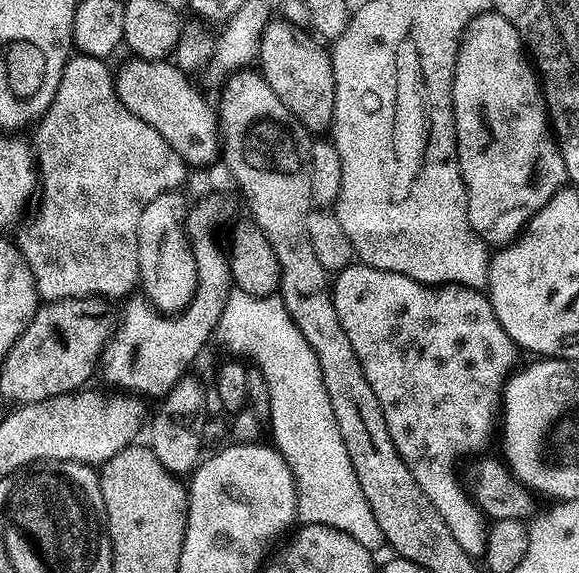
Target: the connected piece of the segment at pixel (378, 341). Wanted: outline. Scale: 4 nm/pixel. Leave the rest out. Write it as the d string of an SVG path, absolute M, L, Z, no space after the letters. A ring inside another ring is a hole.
M360 262L334 276L333 298L341 329L345 329L353 353L361 361L361 369L365 369L365 381L373 385L373 393L381 401L385 425L389 425L389 437L397 445L397 453L409 465L409 473L413 473L433 509L445 517L445 525L457 537L457 545L473 557L482 556L489 523L468 488L459 484L455 462L466 455L478 456L491 434L494 431L496 434L503 389L517 367L517 348L501 321L497 321L490 298L473 287L418 283L401 273L382 271Z

